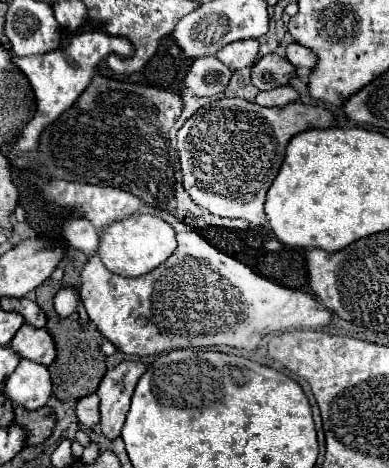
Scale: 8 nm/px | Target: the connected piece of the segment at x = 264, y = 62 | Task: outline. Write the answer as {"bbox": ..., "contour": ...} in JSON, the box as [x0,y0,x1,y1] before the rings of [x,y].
{"bbox":[252,54,296,90],"contour":[[[278,54],[262,56],[252,66],[252,84],[258,90],[272,90],[278,86],[286,86],[294,76],[296,76],[296,68]]]}

